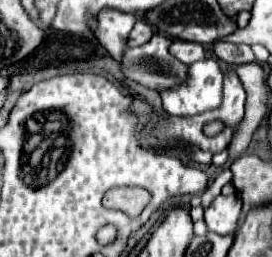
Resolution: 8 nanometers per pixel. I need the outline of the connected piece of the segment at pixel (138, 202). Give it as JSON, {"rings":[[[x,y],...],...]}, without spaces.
{"rings":[[[117,188],[117,190],[109,190],[103,198],[103,204],[107,208],[115,208],[115,210],[123,210],[129,216],[137,216],[145,204],[149,202],[149,192],[141,190],[141,188]]]}

